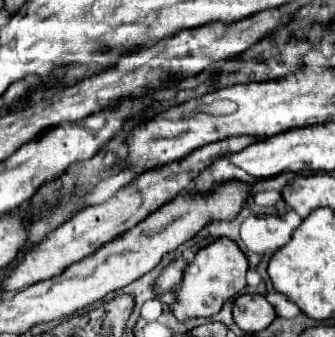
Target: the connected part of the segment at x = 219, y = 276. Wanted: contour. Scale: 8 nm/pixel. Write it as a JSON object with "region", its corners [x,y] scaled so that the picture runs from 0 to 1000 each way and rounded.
{"region":[[[651,706],[615,736],[591,742],[579,772],[549,801],[543,855],[525,861],[531,896],[513,908],[513,926],[531,950],[561,950],[585,938],[627,944],[657,926],[663,902],[710,872],[734,849],[734,807],[740,807],[740,766],[710,736],[710,724],[687,706]]]}

